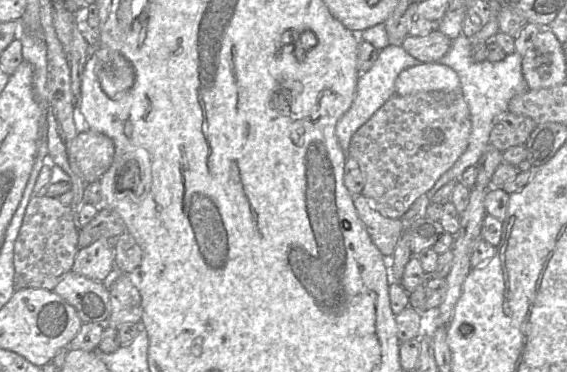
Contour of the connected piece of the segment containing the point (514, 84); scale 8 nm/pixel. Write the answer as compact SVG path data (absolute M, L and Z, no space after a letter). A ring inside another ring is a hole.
M461 33L451 41L450 49L437 62L453 69L459 77L461 93L468 105L471 120L471 132L467 149L456 163L437 180L434 186L425 195L418 198L403 217L400 218L405 223L411 222L422 214L425 214L426 207L442 186L453 180L458 181L468 167L476 166L489 144L490 132L496 120L508 111L509 101L514 96L523 94L529 89L522 74L522 56L516 51L512 54L507 54L499 62L491 63L487 60L482 62L474 61L471 57L471 49L472 45L468 37Z

